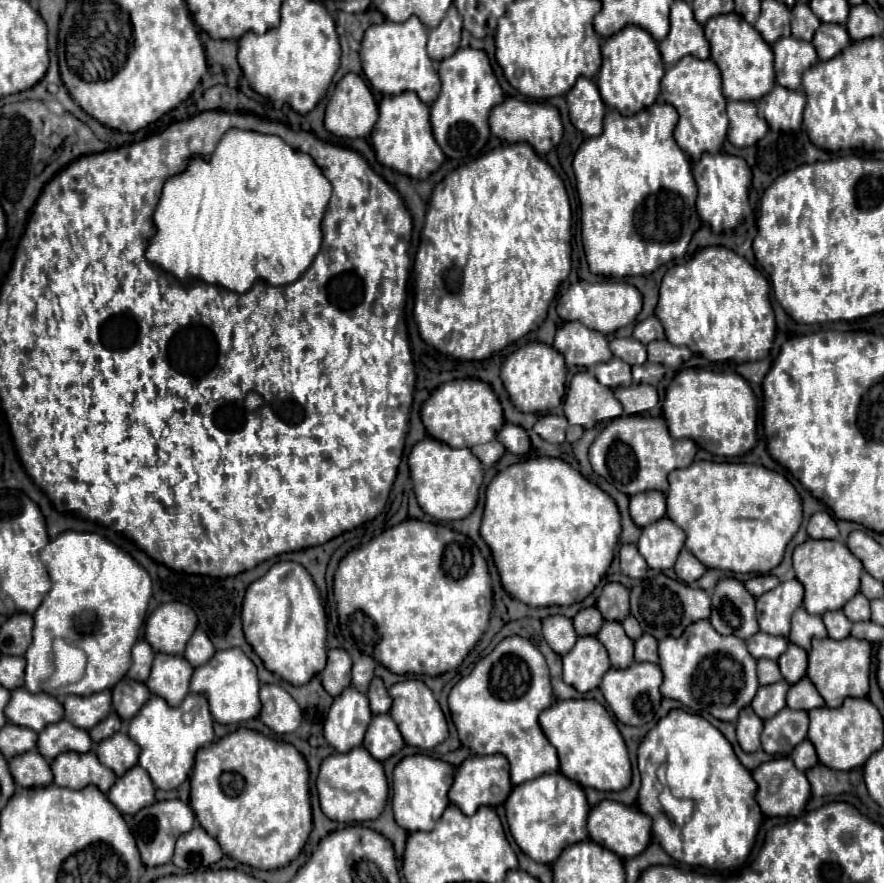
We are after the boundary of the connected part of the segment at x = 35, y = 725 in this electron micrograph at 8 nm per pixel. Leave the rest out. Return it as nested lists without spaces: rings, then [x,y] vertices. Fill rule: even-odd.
[[[25,688],[11,692],[11,702],[7,704],[7,720],[11,724],[41,732],[45,726],[55,724],[61,718],[63,706],[57,698],[45,692],[31,694]]]

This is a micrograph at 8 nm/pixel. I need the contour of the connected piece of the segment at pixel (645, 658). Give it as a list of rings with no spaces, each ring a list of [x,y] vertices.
[[[643,634],[639,640],[635,640],[635,662],[659,662],[657,640],[651,634]]]

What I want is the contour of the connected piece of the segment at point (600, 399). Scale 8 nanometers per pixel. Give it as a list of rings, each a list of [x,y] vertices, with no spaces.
[[[579,372],[571,378],[565,398],[565,416],[569,424],[593,428],[595,424],[619,418],[621,414],[621,402],[613,396],[611,388],[601,386],[591,372]]]

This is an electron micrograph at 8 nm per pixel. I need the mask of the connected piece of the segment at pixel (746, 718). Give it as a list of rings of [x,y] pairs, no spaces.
[[[749,706],[741,710],[735,728],[737,728],[739,746],[743,748],[743,752],[755,752],[761,748],[759,736],[763,730],[763,720]]]

